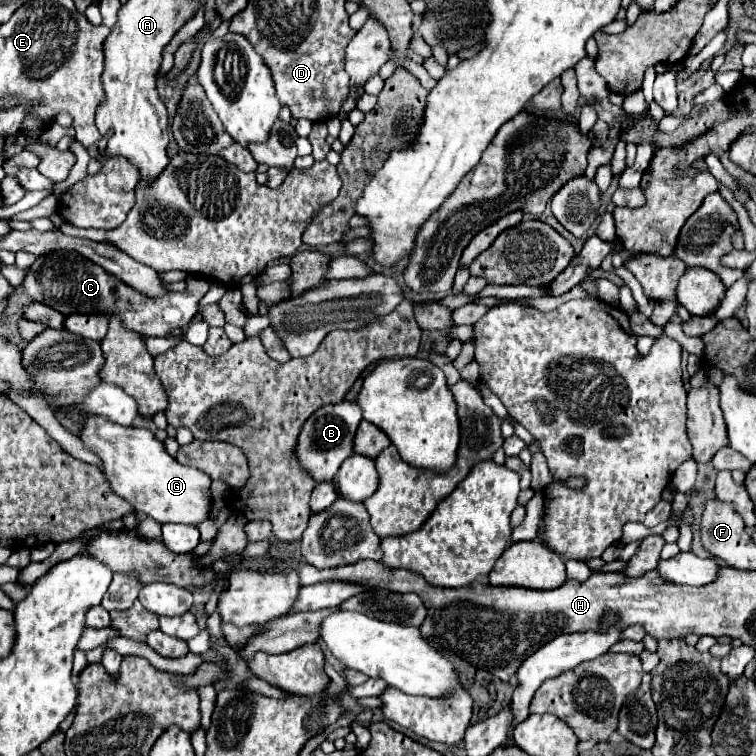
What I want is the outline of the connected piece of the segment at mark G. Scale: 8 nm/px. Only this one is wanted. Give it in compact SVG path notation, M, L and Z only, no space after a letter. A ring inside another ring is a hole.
M90 417L82 431L82 443L100 459L106 467L106 477L122 499L126 499L136 511L146 513L158 523L184 523L198 527L210 515L212 495L210 477L200 469L178 463L168 455L164 445L148 429L122 427L102 417Z

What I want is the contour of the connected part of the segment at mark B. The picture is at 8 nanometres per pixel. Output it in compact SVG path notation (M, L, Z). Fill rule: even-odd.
M342 401L336 405L324 405L322 409L314 411L298 435L294 455L298 457L298 463L310 477L314 477L316 483L332 481L338 467L346 457L352 455L352 443L354 433L358 429L358 423L362 421L362 409L356 405L356 401Z

